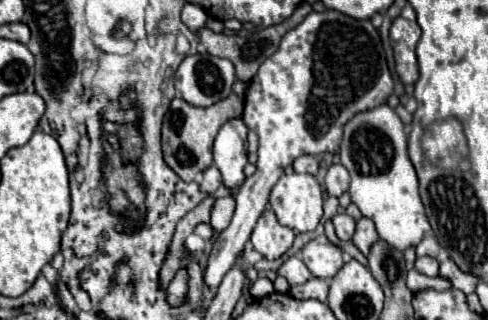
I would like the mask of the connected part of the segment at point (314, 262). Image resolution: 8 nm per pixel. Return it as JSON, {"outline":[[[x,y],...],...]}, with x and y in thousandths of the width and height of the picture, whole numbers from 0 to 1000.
{"outline":[[[635,750],[619,775],[619,813],[643,863],[680,869],[701,838],[705,794],[701,794],[701,775],[680,756]]]}

